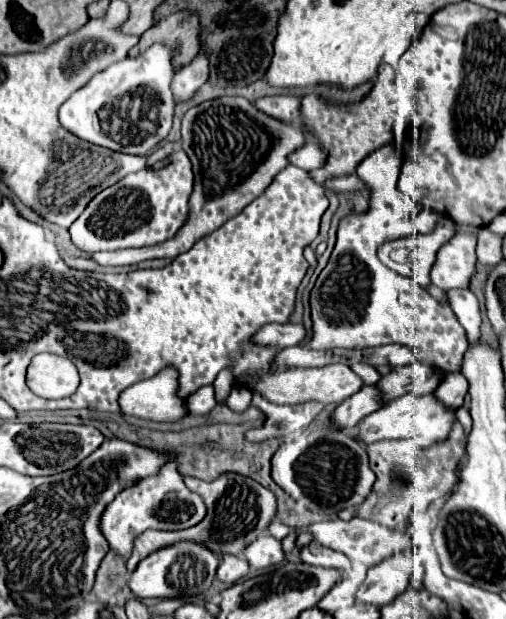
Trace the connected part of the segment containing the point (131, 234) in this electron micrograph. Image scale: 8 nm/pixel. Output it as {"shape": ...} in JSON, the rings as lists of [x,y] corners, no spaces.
{"shape":[[[181,147],[169,159],[153,167],[131,173],[107,187],[85,207],[69,227],[73,243],[85,253],[115,251],[127,247],[147,247],[173,239],[189,217],[189,195],[193,191],[191,161]]]}

